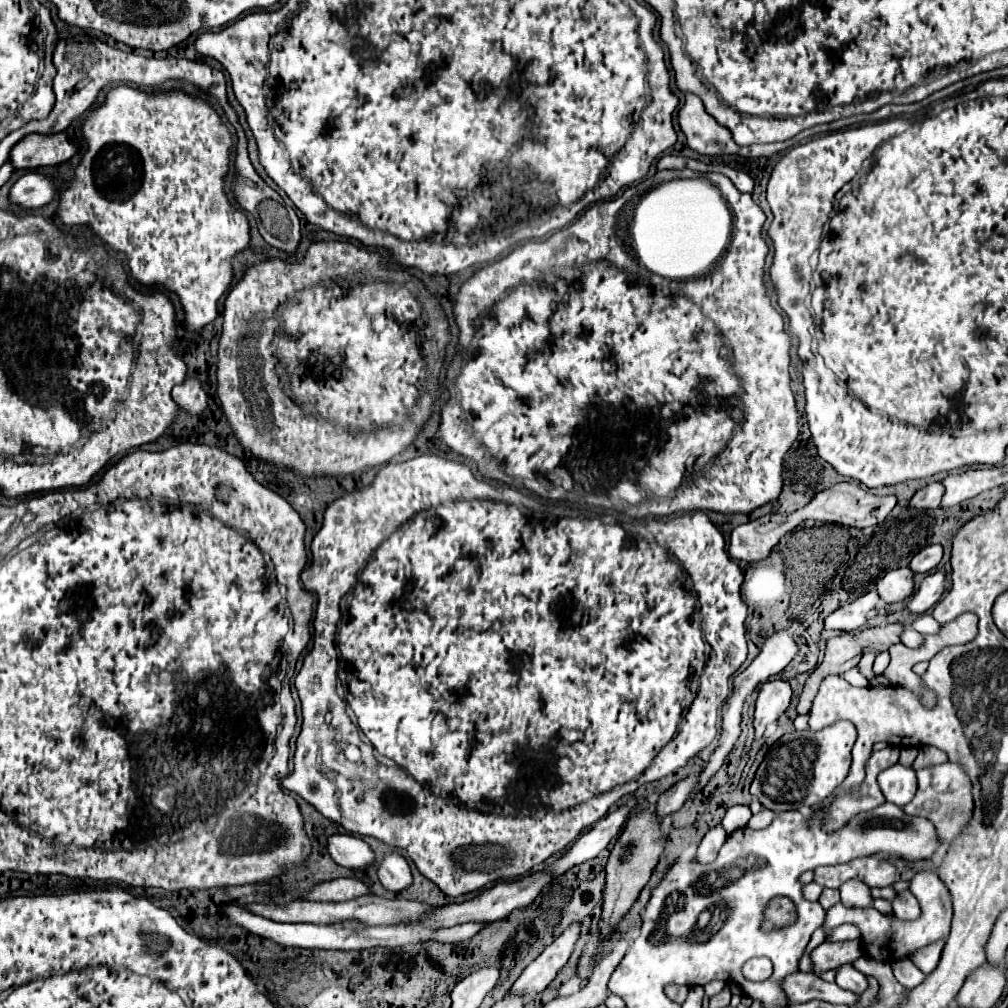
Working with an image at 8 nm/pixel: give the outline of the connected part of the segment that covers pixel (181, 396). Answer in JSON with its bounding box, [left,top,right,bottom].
[171,377,207,415]

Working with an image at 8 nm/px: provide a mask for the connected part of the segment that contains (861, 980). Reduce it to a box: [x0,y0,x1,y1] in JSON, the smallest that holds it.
[835,965,869,995]

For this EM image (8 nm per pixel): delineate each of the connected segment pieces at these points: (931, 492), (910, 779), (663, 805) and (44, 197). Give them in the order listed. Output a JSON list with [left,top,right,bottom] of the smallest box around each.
[[911,481,943,509],[879,763,917,807],[655,775,699,817],[11,171,57,209]]

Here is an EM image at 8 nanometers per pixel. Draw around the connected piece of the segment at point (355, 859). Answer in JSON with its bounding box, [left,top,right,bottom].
[327,833,375,869]

